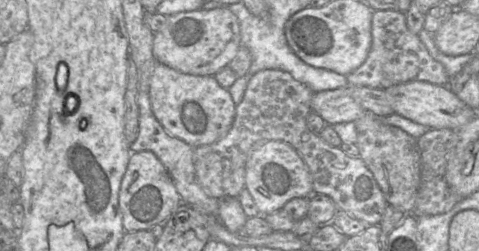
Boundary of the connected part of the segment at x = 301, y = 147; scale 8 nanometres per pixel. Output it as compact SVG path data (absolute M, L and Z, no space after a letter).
M265 69L255 73L247 84L242 101L236 105L235 118L229 131L214 143L194 149L193 164L199 185L207 195L213 198L238 198L245 187L246 163L252 148L264 141L283 141L290 144L307 165L312 177L313 193L329 196L339 210L343 210L369 225L379 225L388 203L365 162L360 157L348 156L340 147L329 145L308 128L307 117L312 112L313 95L314 92L308 86L295 80L288 72Z

